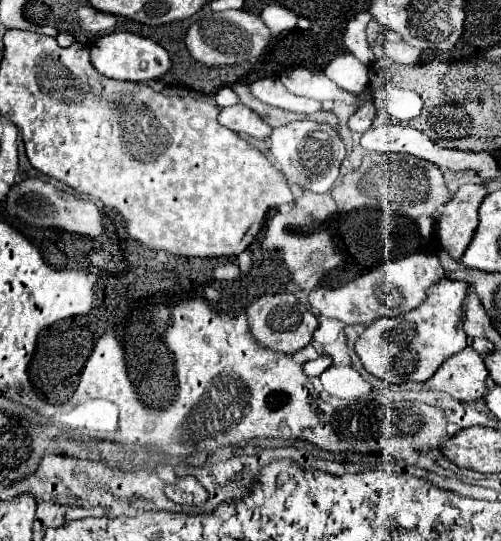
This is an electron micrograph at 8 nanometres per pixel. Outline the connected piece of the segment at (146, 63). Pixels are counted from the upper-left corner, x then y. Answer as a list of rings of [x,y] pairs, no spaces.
[[[114,32],[114,34],[106,34],[98,38],[96,44],[92,46],[92,64],[100,74],[108,78],[130,80],[130,82],[154,80],[164,76],[172,68],[170,54],[158,42],[150,38],[142,38],[138,34],[130,34],[130,32]]]

